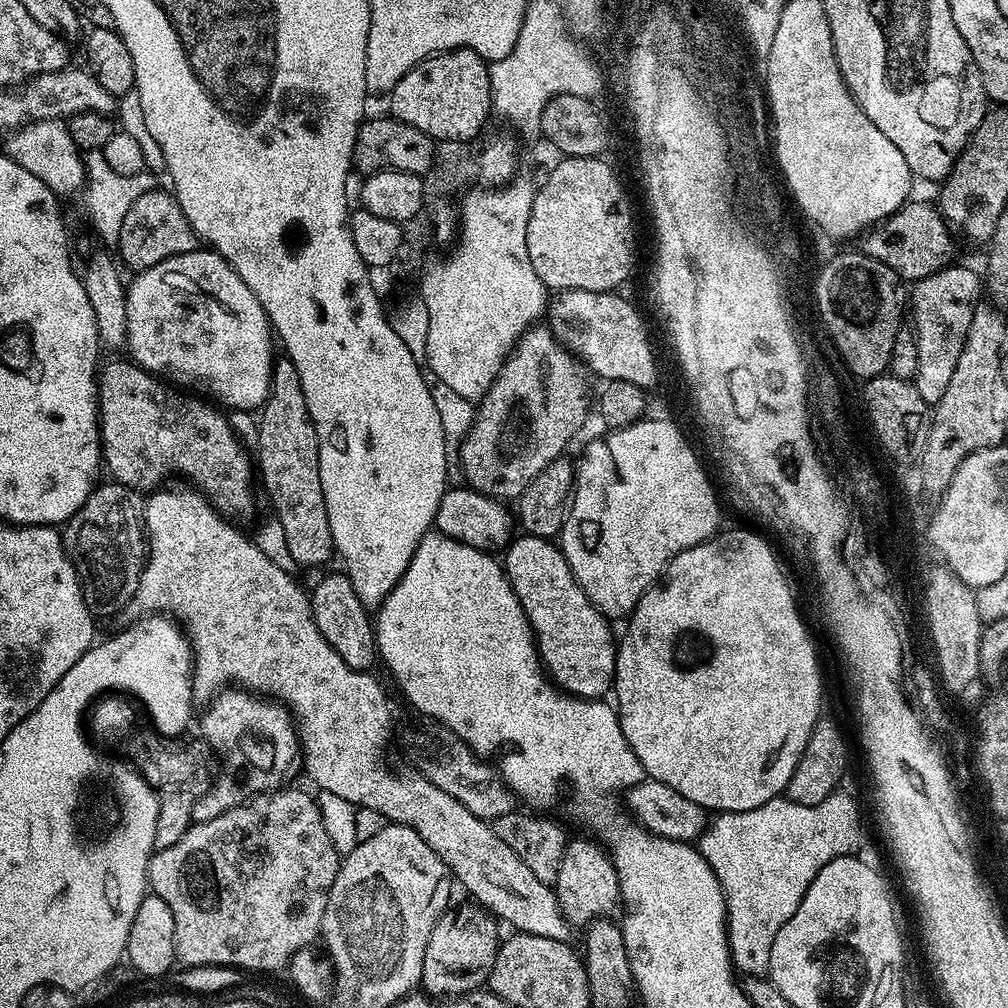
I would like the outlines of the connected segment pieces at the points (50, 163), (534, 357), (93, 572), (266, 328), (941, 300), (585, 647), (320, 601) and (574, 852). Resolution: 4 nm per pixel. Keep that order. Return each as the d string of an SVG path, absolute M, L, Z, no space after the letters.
M63 119L27 123L13 131L4 141L3 151L7 156L18 162L18 166L30 170L34 178L42 178L42 182L46 182L46 186L50 186L57 197L65 198L71 192L79 193L83 189L84 158L74 138L70 138L70 130Z
M533 326L523 332L516 347L504 357L504 365L494 378L490 390L475 409L470 426L458 449L460 468L464 471L467 487L501 502L515 501L524 493L524 487L550 462L561 459L568 443L580 432L588 420L588 380L586 368L569 352L547 326Z
M107 483L93 488L84 505L62 528L64 549L78 574L82 598L96 618L112 616L131 605L146 563L141 493L124 484Z
M197 250L171 256L133 276L136 277L126 288L127 355L146 371L167 378L181 389L203 394L213 401L221 400L216 402L225 409L237 412L263 409L272 385L274 333L264 308L254 298L254 290L238 278L236 271L216 252Z
M949 266L915 281L912 288L912 320L918 342L918 370L915 385L918 394L935 406L949 389L950 378L966 345L977 304L982 300L982 276L972 268Z
M520 534L509 543L502 563L536 636L540 662L552 683L569 696L581 696L584 700L607 697L616 678L618 644L614 636L612 640L609 617L598 611L590 598L586 598L563 552L551 539Z
M337 570L329 576L322 577L313 588L310 588L310 599L314 622L322 638L326 638L326 642L330 642L334 650L338 650L338 658L342 658L342 662L346 662L346 666L354 670L372 672L375 664L378 664L374 620L369 609L365 608L358 598L348 575Z
M592 838L587 839L569 839L554 885L562 914L572 926L586 926L595 920L611 917L612 911L615 908L617 911L621 903L620 879L616 873L616 866L612 863L612 857L608 855L603 844Z

